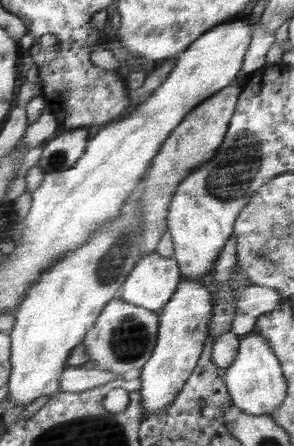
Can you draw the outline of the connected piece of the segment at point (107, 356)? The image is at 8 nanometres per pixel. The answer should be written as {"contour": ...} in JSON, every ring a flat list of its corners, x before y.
{"contour":[[122,298,115,299,106,306,106,310,99,317,96,328,85,340,85,346,91,352,91,362,97,363,97,366,91,366,91,368,117,372,121,375,133,369,143,370,150,363,158,348,161,328,160,312,131,304]]}

